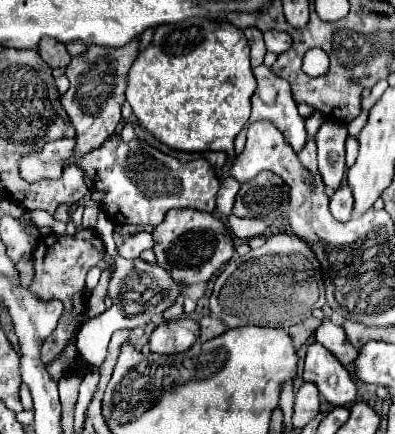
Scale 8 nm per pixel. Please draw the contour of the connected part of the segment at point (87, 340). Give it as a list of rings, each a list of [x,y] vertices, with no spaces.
[[[116,253],[112,257],[114,257],[114,275],[110,281],[110,291],[108,291],[112,299],[112,307],[104,311],[102,315],[86,319],[86,323],[80,327],[78,337],[76,337],[78,353],[88,365],[100,365],[106,359],[106,347],[114,331],[142,327],[142,321],[150,317],[158,317],[164,309],[168,309],[176,301],[182,289],[158,265],[150,265],[142,259],[124,259]]]

